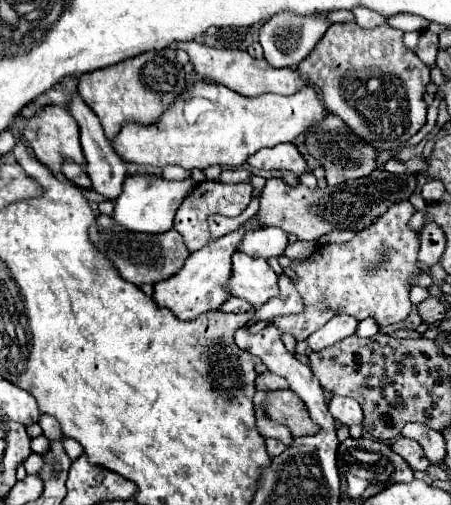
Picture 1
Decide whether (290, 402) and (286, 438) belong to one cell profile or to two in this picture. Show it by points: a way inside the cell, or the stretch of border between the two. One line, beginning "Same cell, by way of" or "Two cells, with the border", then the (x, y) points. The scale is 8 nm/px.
Two cells, with the border (267, 392), (267, 398), (263, 402), (267, 418), (288, 427), (295, 438)

